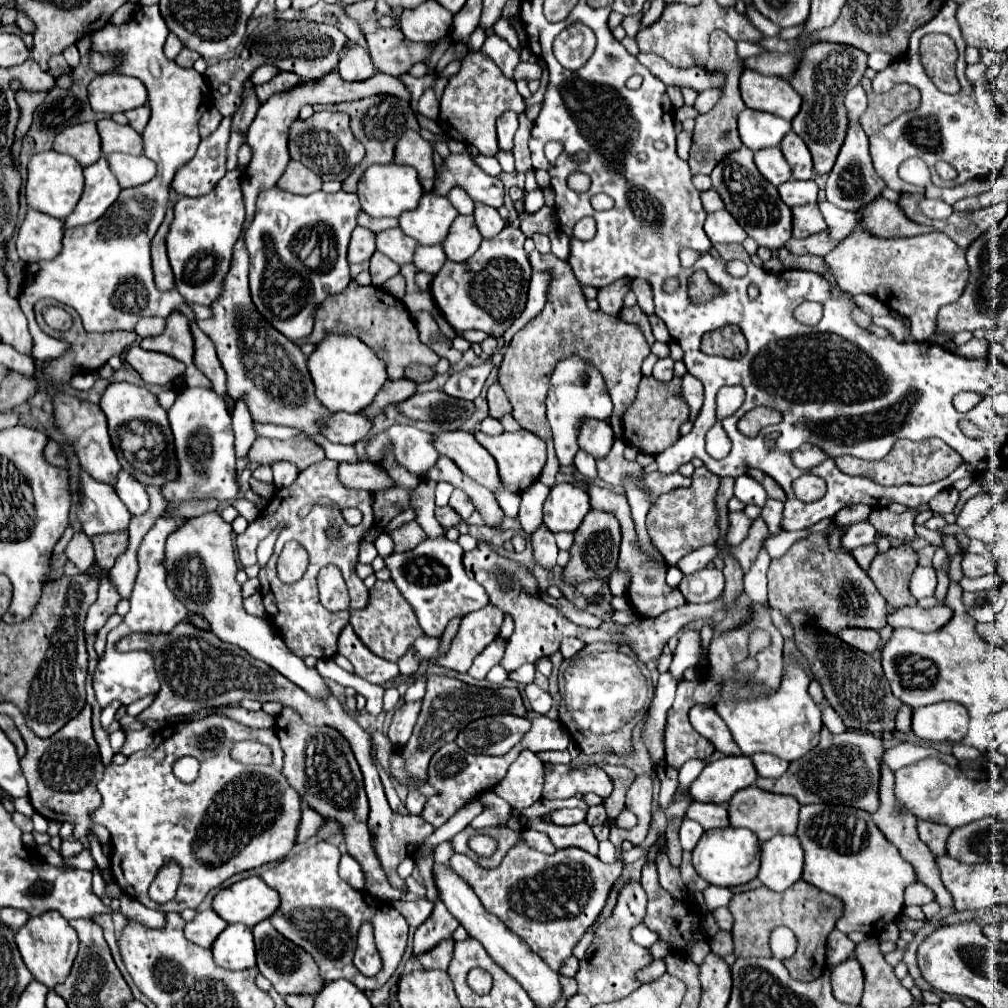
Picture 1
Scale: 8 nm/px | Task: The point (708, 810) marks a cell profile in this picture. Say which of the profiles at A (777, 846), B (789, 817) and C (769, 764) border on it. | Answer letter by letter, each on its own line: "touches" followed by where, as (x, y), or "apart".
A: apart
B: touches (728, 815)
C: apart

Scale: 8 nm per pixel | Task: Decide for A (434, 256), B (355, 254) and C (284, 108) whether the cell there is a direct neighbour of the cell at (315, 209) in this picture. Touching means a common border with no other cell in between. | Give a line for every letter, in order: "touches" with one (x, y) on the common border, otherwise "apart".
A: apart
B: touches (348, 244)
C: touches (256, 201)

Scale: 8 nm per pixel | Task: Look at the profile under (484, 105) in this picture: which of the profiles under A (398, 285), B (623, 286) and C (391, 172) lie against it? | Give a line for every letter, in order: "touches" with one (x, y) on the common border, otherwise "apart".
A: apart
B: apart
C: apart

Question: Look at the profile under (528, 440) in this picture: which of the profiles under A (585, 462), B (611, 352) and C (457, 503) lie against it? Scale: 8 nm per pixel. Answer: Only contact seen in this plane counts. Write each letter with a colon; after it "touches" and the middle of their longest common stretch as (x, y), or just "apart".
A: apart
B: touches (545, 447)
C: apart

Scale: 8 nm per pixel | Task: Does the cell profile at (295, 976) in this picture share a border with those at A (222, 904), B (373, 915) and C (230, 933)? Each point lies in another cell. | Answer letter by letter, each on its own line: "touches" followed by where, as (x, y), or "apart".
A: touches (260, 922)
B: touches (299, 946)
C: touches (254, 946)

